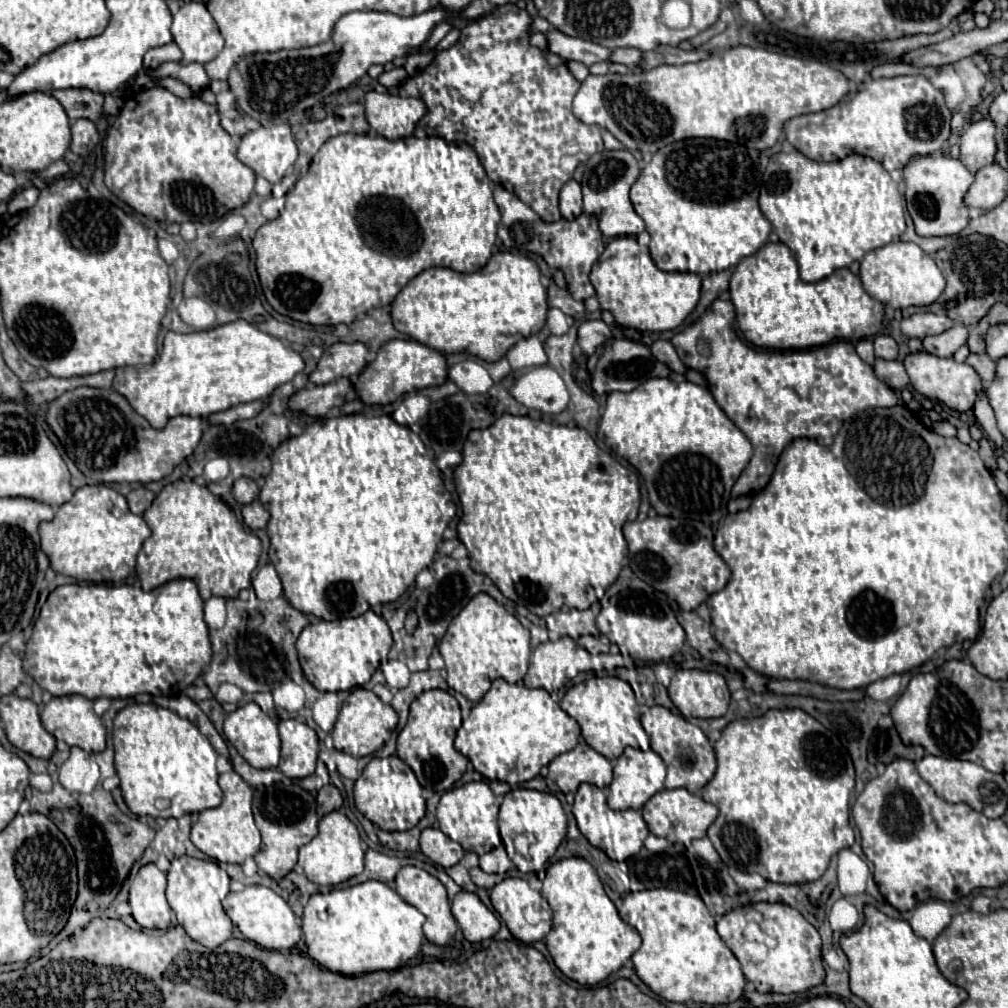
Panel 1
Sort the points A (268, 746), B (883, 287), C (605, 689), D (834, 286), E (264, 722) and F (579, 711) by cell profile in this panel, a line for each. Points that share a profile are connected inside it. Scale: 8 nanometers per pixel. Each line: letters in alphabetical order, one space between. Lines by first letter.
A E
B
C F
D

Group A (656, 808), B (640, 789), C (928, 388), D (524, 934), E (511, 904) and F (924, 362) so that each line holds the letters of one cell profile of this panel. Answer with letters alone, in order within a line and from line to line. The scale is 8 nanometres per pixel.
A
B
C F
D E

